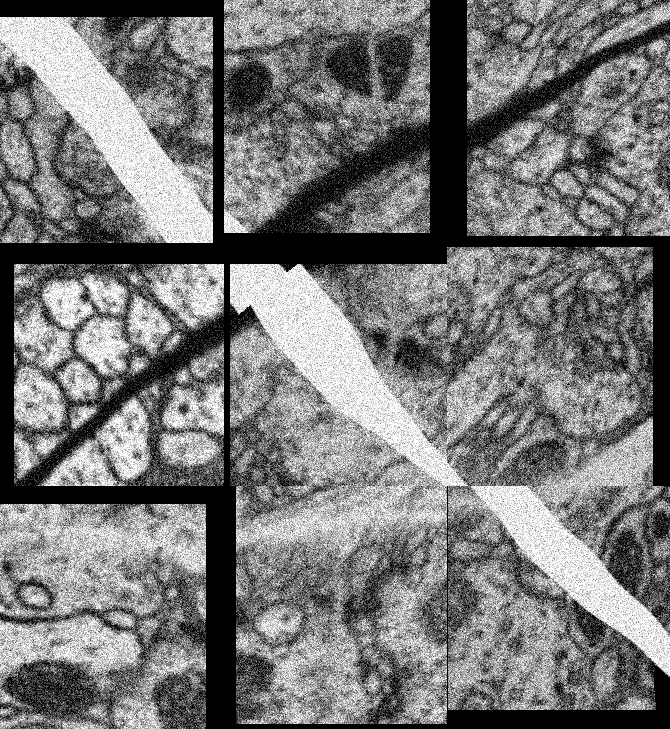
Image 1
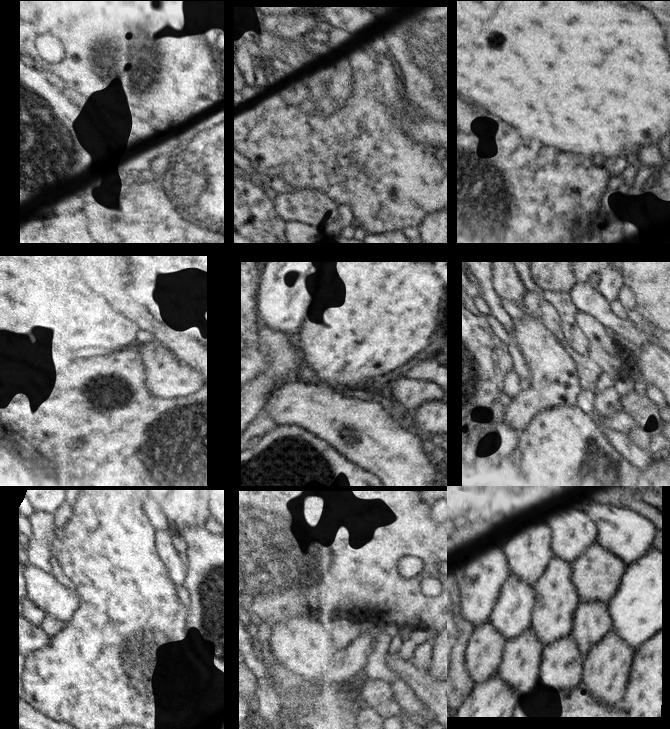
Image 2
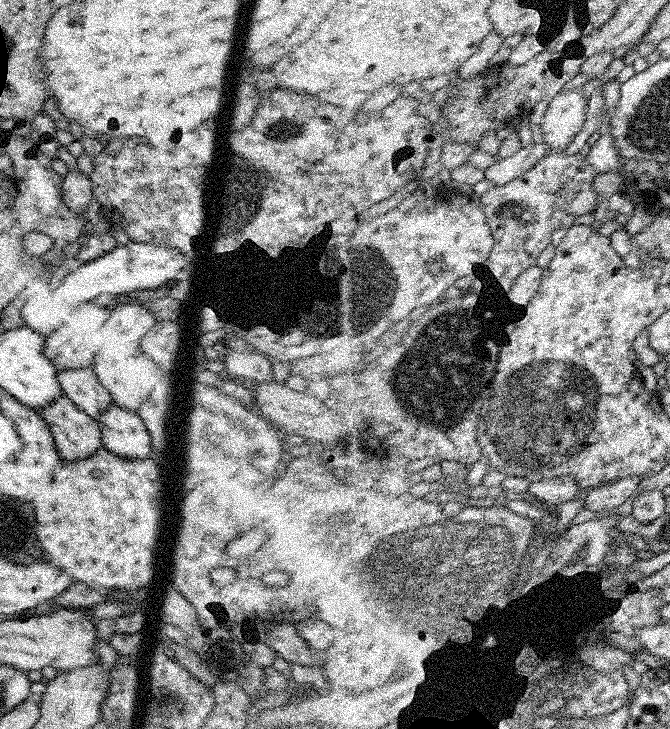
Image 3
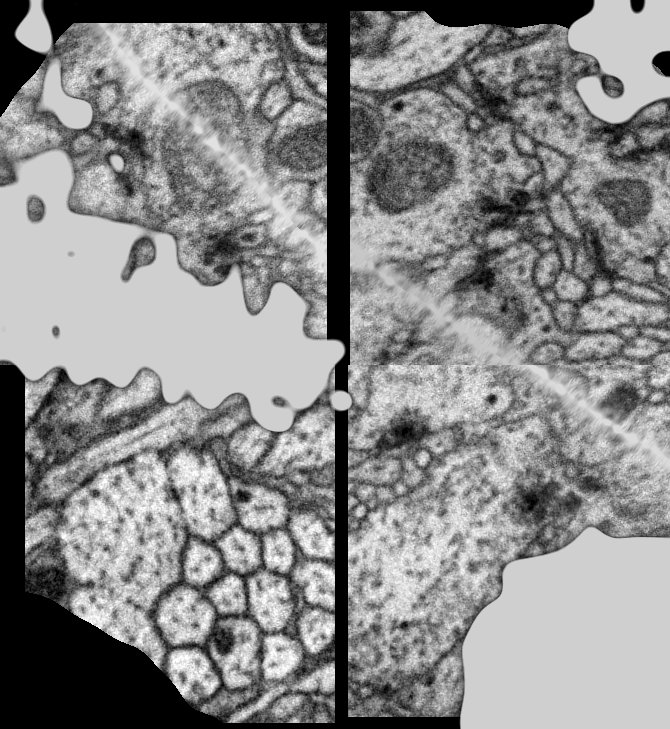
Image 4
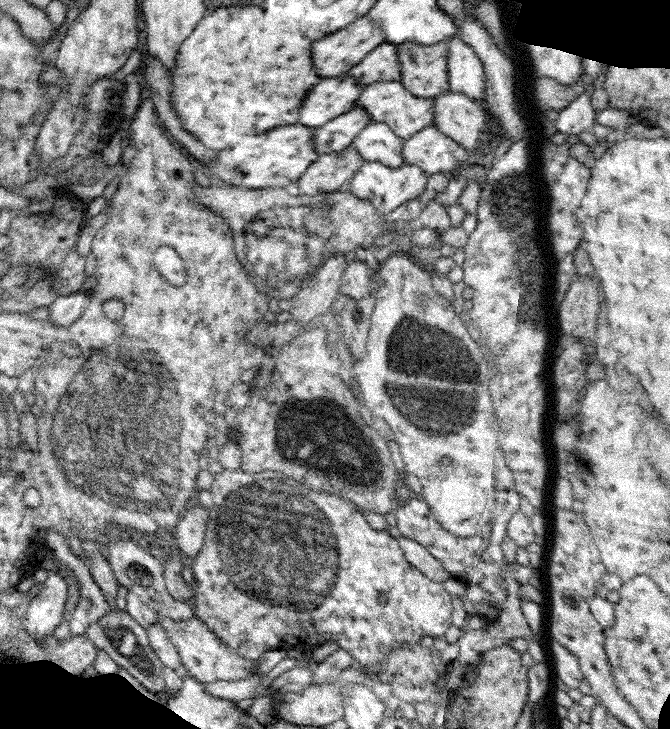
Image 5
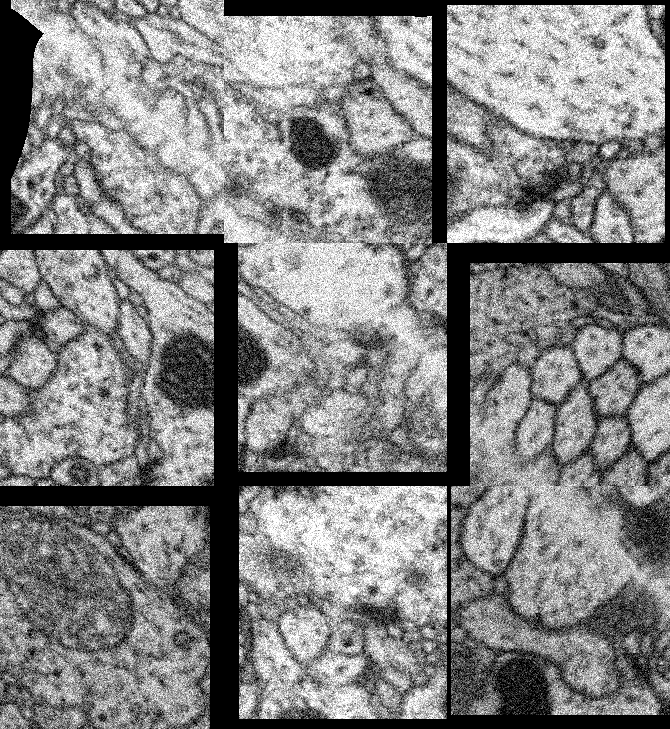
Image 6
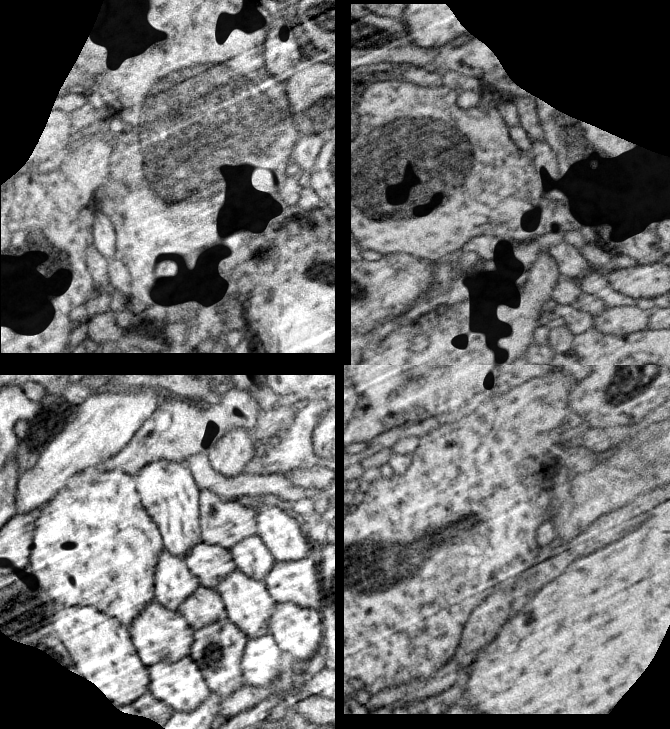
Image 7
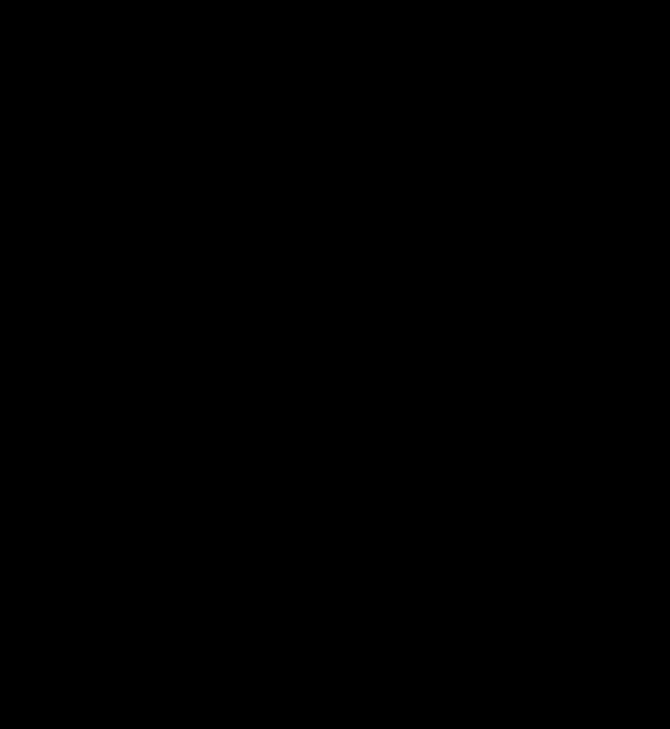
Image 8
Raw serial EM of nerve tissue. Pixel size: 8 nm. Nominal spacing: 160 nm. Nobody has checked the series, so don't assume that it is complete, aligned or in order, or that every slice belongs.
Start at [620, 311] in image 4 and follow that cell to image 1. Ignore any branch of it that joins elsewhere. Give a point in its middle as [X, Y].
[531, 168]

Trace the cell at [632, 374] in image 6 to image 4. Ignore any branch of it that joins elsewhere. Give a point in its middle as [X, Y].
[232, 647]

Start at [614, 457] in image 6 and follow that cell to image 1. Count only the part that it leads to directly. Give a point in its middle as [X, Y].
[77, 381]

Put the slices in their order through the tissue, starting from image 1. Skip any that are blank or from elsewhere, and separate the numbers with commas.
1, 4, 7, 5, 3, 2, 6

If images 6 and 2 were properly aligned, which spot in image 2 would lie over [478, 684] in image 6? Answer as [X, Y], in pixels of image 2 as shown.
[263, 458]

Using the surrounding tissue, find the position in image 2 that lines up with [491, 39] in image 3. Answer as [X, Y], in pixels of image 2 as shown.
[631, 303]

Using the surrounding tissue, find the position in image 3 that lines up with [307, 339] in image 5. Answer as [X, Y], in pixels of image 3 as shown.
[324, 419]

